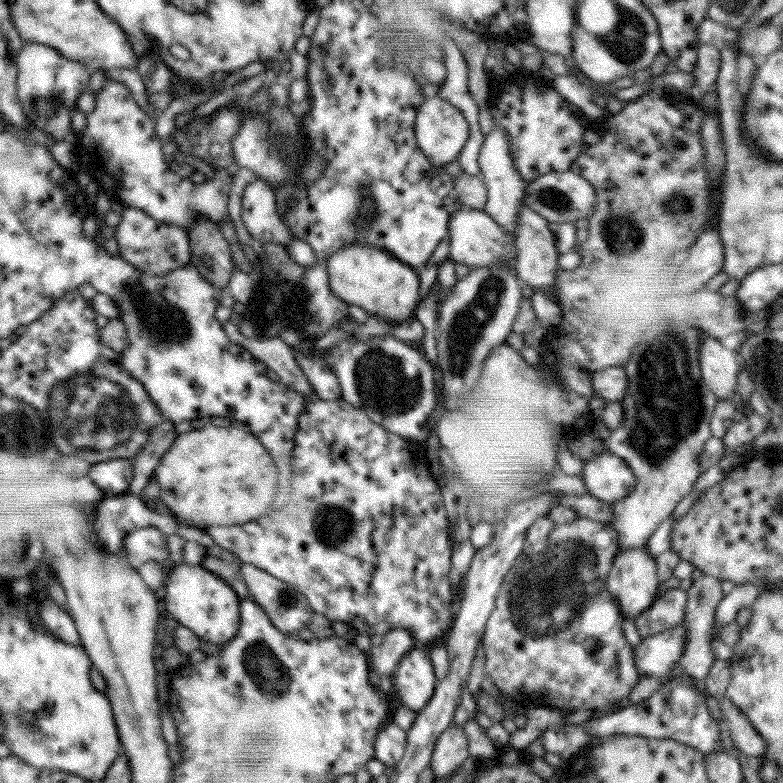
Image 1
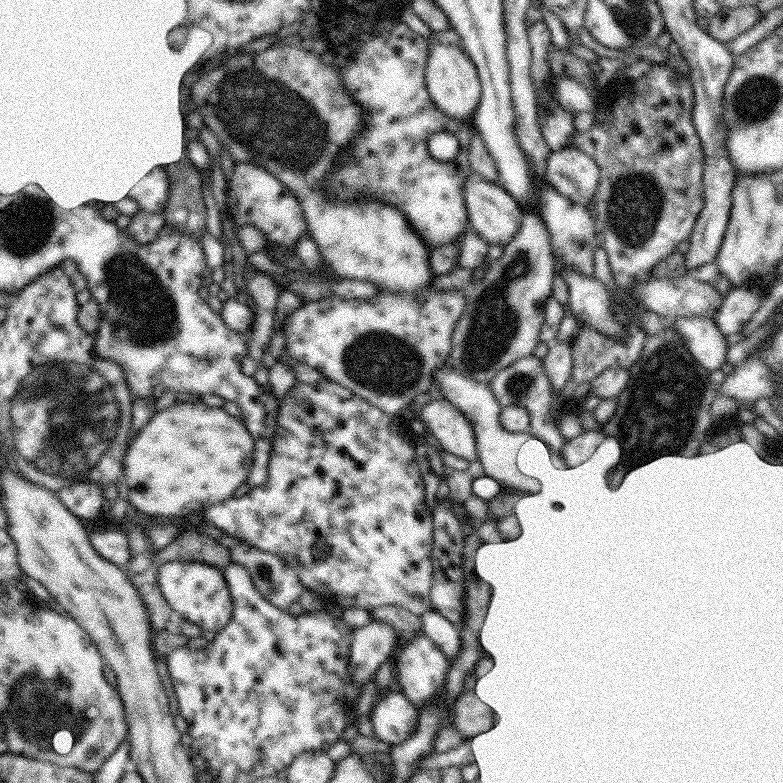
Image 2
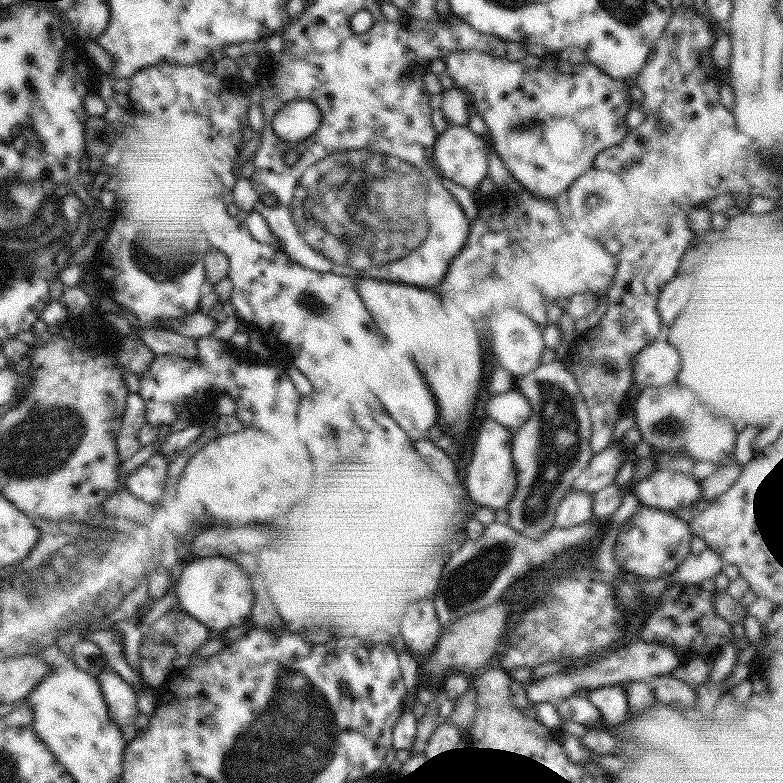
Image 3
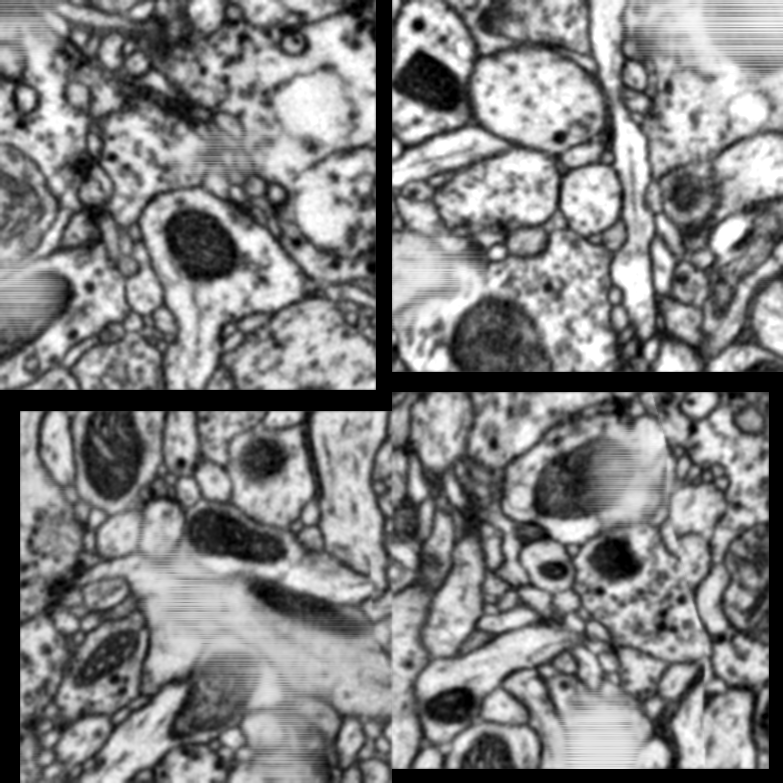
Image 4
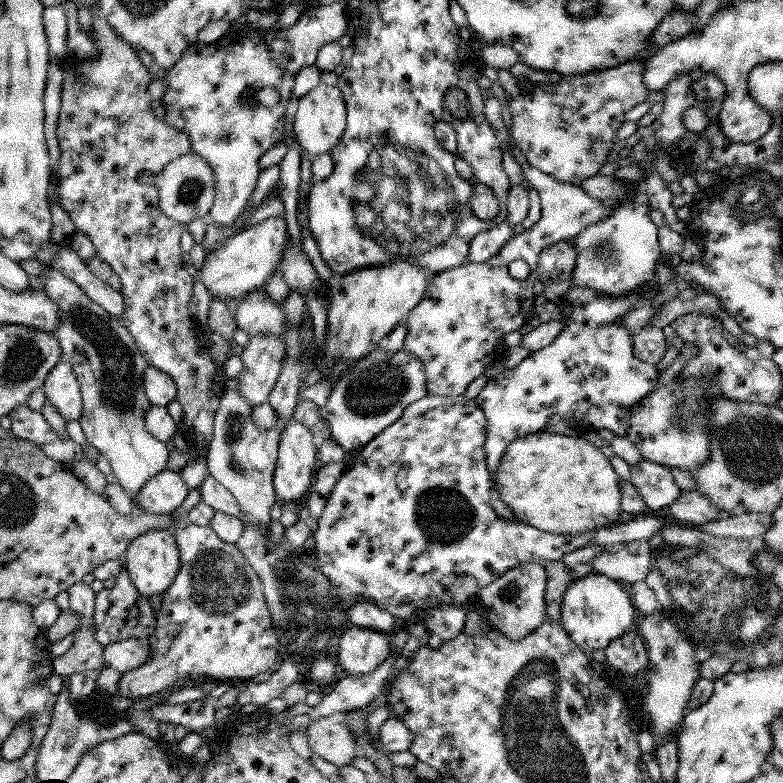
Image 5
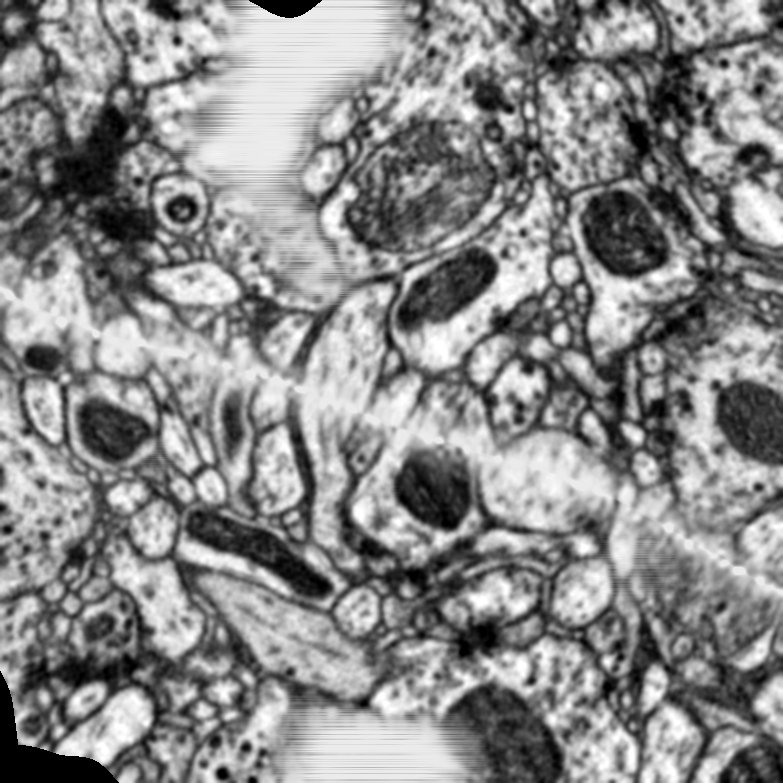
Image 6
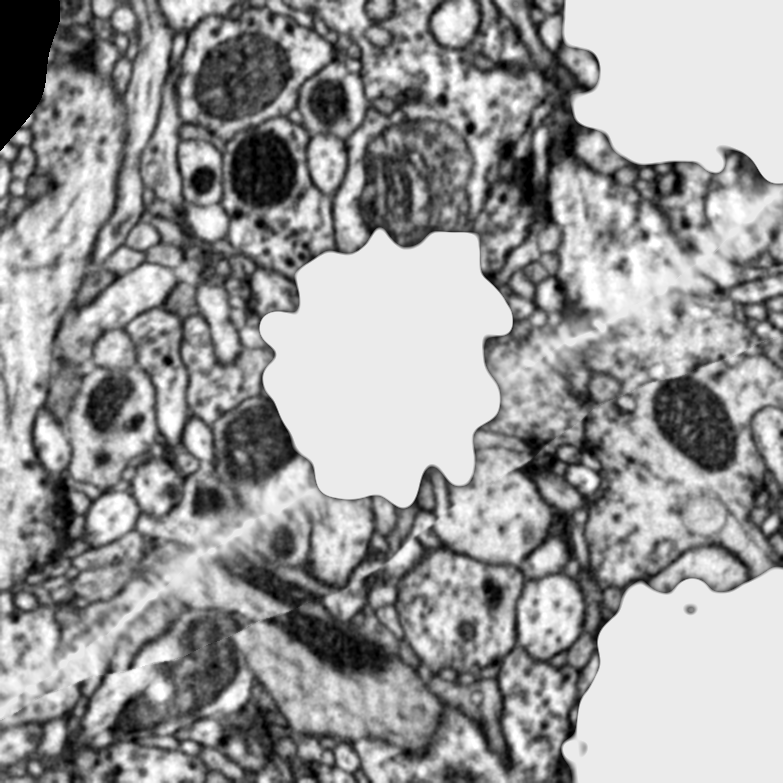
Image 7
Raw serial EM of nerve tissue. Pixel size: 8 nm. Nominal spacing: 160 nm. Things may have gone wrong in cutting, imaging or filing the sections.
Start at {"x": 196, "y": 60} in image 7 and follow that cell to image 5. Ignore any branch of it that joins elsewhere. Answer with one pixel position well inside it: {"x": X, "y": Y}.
{"x": 211, "y": 90}

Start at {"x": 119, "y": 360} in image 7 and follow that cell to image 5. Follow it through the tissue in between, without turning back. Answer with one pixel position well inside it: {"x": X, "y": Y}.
{"x": 159, "y": 388}

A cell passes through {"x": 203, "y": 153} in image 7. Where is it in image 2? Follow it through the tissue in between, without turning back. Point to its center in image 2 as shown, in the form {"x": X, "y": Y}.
{"x": 574, "y": 175}

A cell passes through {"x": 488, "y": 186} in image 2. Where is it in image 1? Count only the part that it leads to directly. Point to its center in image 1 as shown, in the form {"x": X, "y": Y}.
{"x": 474, "y": 240}

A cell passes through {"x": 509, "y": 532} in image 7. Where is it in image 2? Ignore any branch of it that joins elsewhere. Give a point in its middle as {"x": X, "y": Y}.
{"x": 191, "y": 458}

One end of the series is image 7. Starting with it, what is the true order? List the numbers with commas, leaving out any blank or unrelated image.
7, 4, 6, 3, 5, 1, 2

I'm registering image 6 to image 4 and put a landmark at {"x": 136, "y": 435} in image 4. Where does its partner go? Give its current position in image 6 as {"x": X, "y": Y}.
{"x": 122, "y": 417}

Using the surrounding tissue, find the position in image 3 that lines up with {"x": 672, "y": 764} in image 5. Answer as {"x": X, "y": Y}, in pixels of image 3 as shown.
{"x": 115, "y": 731}

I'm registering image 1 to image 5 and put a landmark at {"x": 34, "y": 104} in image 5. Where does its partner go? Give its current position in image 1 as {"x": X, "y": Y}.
{"x": 733, "y": 133}

